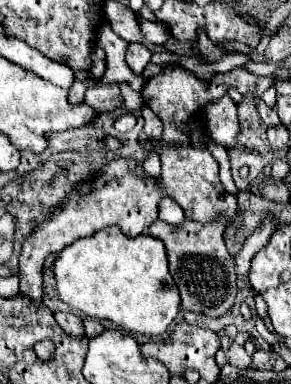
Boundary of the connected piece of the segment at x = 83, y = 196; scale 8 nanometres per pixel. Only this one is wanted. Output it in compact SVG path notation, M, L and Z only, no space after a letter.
M166 68L160 74L146 80L140 96L144 106L148 106L164 124L164 136L152 140L160 160L162 174L152 178L144 168L132 158L114 158L100 168L96 178L76 184L68 198L60 202L48 216L32 230L32 234L22 244L20 254L20 294L28 296L34 306L42 304L42 264L50 254L58 254L64 246L70 246L78 238L88 238L90 234L106 228L118 226L126 236L142 234L152 222L158 220L158 204L164 198L172 198L180 204L188 220L210 224L224 220L226 226L232 226L238 214L238 198L230 194L218 178L218 162L208 150L210 132L202 118L208 104L218 102L228 94L230 88L246 92L250 98L262 96L266 88L273 85L273 79L254 76L244 68L234 68L226 74L214 74L210 80L198 78L186 68Z

